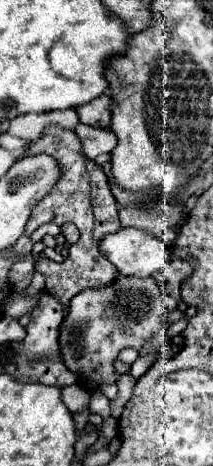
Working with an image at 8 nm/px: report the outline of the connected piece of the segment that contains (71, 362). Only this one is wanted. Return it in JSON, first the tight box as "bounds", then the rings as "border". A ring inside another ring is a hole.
{"bounds":[59,276,177,390],"border":[[[121,276],[101,288],[85,288],[77,296],[71,298],[65,318],[59,328],[59,348],[65,366],[77,374],[77,384],[85,390],[99,390],[101,386],[115,384],[119,380],[119,374],[115,370],[115,360],[117,354],[123,348],[135,348],[141,350],[151,338],[159,336],[163,330],[167,330],[171,324],[167,316],[177,308],[177,300],[169,294],[163,294],[161,288],[157,286],[155,278],[139,278],[139,276]]]}

